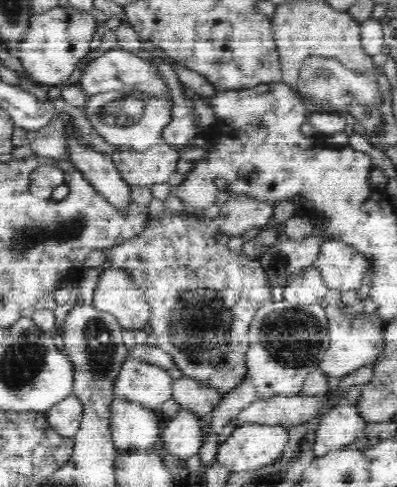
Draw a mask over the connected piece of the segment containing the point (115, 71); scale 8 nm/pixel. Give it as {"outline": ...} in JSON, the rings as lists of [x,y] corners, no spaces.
{"outline":[[[119,48],[109,49],[102,56],[94,58],[82,71],[80,83],[87,94],[95,95],[105,91],[131,92],[135,89],[158,92],[165,88],[155,67],[147,59]]]}

